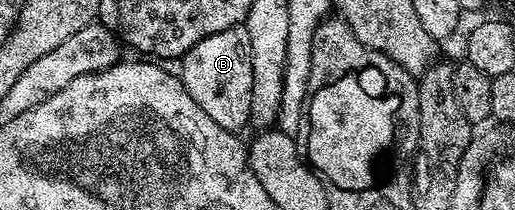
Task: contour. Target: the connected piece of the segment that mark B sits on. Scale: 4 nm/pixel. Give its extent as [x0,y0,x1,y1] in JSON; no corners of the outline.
[180,25,252,131]

